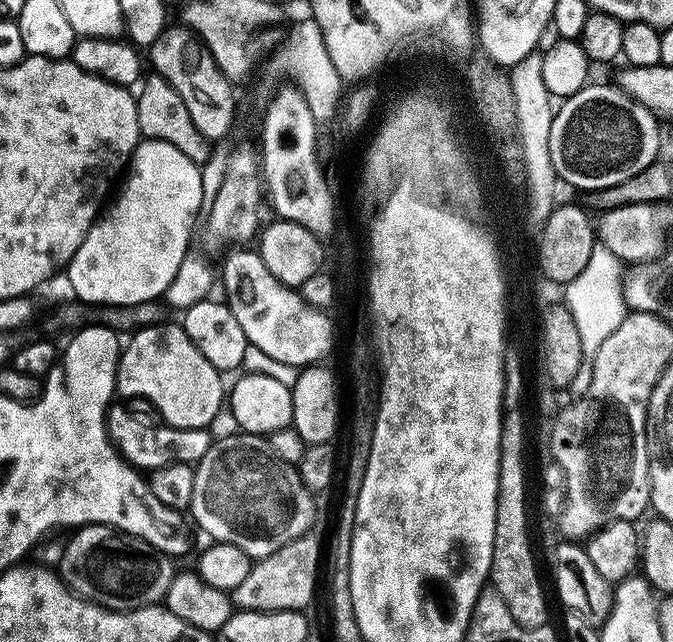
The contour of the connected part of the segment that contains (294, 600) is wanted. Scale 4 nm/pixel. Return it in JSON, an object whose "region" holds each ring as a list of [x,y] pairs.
{"region":[[[309,530],[289,544],[282,545],[274,554],[253,563],[250,574],[234,589],[234,604],[237,609],[250,612],[295,612],[307,609],[307,604],[316,596],[316,579],[320,576],[320,540]]]}

